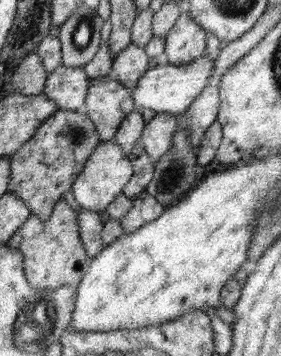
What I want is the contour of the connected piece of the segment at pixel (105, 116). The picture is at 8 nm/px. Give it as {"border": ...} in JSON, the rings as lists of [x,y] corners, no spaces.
{"border":[[[110,77],[89,81],[84,111],[95,124],[97,133],[102,141],[112,141],[125,116],[134,111],[131,93],[132,90]]]}

